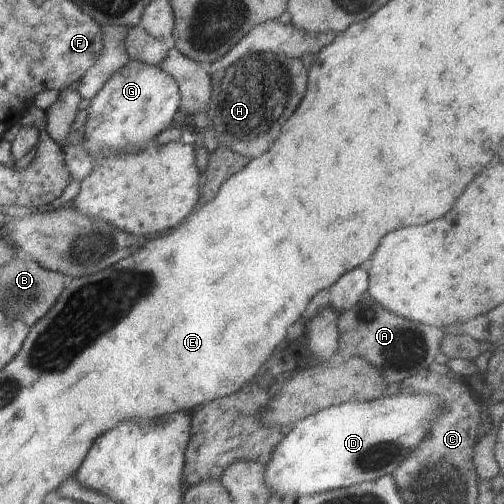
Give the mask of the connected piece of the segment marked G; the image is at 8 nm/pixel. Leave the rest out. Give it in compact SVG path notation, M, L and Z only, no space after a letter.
M129 59L90 100L88 119L82 127L86 144L69 144L63 149L64 164L71 180L82 182L92 174L93 158L110 156L116 150L142 150L148 140L169 128L174 114L181 106L178 83L158 65L152 66Z

